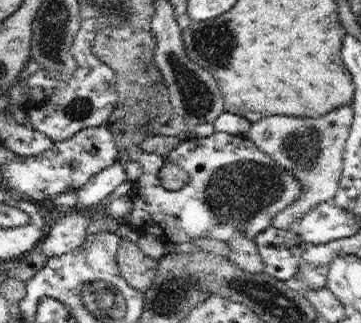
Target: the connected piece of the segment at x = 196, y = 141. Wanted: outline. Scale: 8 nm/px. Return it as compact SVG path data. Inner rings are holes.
M214 132L206 137L192 135L185 141L180 141L167 156L156 153L148 153L135 146L127 152L125 157L128 161L139 162L143 174L134 183L131 192L133 210L128 213L126 224L135 227L141 234L154 233L161 243L167 247L174 247L180 243L191 243L191 240L218 240L227 243L233 238L243 236L247 239L255 239L259 232L273 225L273 218L290 206L297 197L302 194L302 187L283 166L273 162L267 154L259 150L253 140L249 140L245 134L229 134L225 132ZM163 157L169 161L179 164L187 174L189 182L181 190L165 190L159 184L159 170L163 166Z

